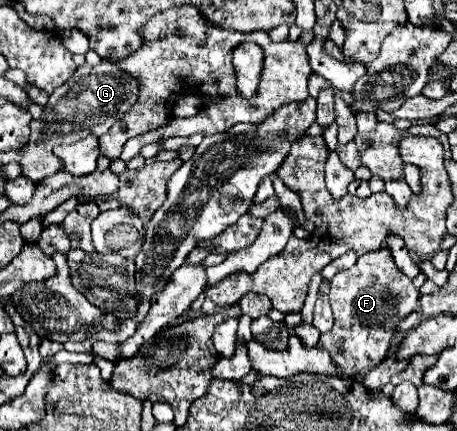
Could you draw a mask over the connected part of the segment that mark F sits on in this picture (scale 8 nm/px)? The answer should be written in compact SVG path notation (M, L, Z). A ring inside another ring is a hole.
M378 249L358 257L358 263L338 273L330 283L334 327L320 335L318 347L328 351L336 367L366 375L380 365L394 343L400 321L418 309L418 289L394 263L390 249Z

